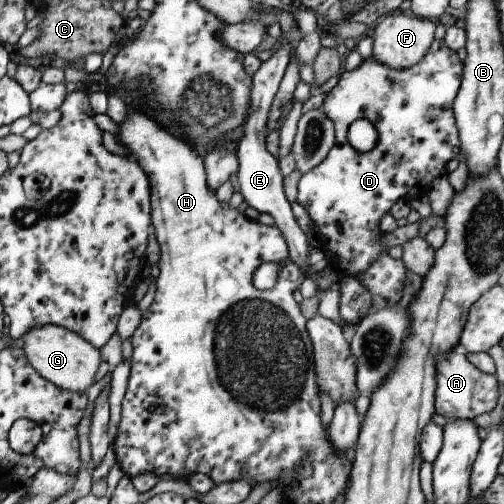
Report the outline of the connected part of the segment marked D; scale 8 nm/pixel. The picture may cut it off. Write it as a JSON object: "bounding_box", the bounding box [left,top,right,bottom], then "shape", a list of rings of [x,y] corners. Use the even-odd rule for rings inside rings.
{"bounding_box":[295,39,462,275],"shape":[[[433,39],[423,58],[409,68],[395,70],[371,56],[354,69],[337,75],[337,84],[326,92],[320,109],[333,123],[335,144],[315,168],[300,176],[295,202],[304,208],[312,226],[317,228],[320,248],[328,250],[325,254],[329,264],[339,275],[358,275],[381,253],[387,252],[378,241],[382,234],[378,229],[379,219],[413,188],[428,193],[434,180],[445,174],[447,162],[457,159],[460,144],[452,102],[460,85],[461,73],[462,62],[456,52],[447,48],[442,39]],[[359,117],[369,120],[377,131],[377,146],[367,154],[357,154],[346,141],[348,126]]]}

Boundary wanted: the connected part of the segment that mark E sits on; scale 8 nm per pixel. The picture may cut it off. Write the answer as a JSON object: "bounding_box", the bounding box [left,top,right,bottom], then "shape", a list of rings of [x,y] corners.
{"bounding_box":[236,38,309,270],"shape":[[[281,38],[277,40],[280,48],[276,50],[267,60],[261,62],[258,70],[252,75],[247,119],[242,124],[242,136],[238,142],[236,155],[238,158],[237,180],[238,190],[242,194],[244,201],[251,210],[259,214],[269,214],[273,218],[274,225],[285,239],[290,259],[302,270],[307,268],[306,256],[309,246],[305,241],[305,233],[297,226],[290,204],[285,199],[283,188],[281,187],[281,176],[278,162],[265,147],[265,136],[268,121],[268,114],[273,97],[277,92],[284,70],[288,65],[289,46]]]}

